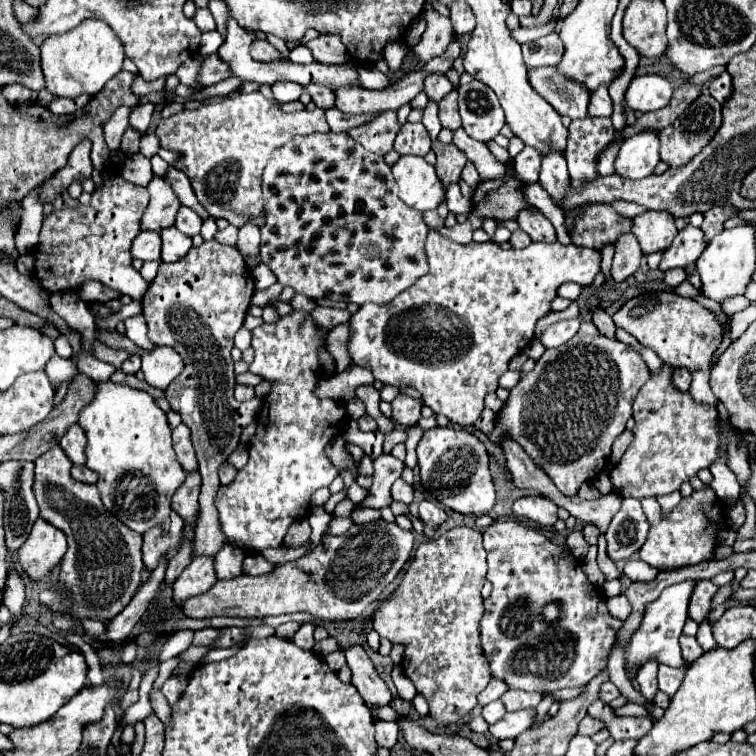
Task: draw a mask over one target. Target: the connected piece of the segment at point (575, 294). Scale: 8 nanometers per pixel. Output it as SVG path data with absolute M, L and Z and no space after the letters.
M575 282L561 284L561 286L559 286L559 290L557 290L557 294L559 294L559 296L569 298L569 300L577 300L577 298L581 296L581 292L583 292L583 286L579 286L579 284L575 284Z

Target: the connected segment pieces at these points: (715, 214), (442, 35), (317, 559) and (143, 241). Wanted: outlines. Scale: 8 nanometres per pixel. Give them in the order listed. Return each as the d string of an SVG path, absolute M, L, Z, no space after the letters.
M713 206L711 210L708 210L703 214L703 224L701 224L701 230L705 232L705 236L707 236L707 242L715 236L715 234L719 234L721 230L723 230L723 222L727 220L727 218L733 218L735 216L735 208L731 208L731 206Z
M425 2L423 18L427 20L427 28L419 42L411 46L411 58L415 58L415 64L427 64L429 60L441 56L447 50L447 44L453 38L453 26L451 20L441 16L431 2Z
M383 518L365 522L365 524L353 524L345 534L341 536L323 536L319 546L315 546L309 554L305 554L299 560L277 564L269 574L261 576L237 576L229 580L217 580L205 594L199 594L191 600L185 600L181 604L185 616L189 618L211 618L211 616L275 616L275 614L295 614L295 612L307 612L313 618L321 620L357 620L361 618L367 608L379 600L381 592L397 578L403 564L409 560L413 548L413 532L401 530L395 522L385 522Z
M139 232L131 246L133 258L139 258L143 262L147 260L159 260L161 258L161 238L157 232Z

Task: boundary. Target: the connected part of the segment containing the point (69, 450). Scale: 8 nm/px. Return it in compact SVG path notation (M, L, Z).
M73 424L65 436L61 438L61 448L63 452L67 454L67 458L73 462L73 464L85 464L85 444L87 444L87 438L85 438L85 432L79 424Z

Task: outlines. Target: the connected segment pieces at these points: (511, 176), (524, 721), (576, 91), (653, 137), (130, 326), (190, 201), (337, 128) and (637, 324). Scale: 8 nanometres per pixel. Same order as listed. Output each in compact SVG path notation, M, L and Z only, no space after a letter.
M509 170L503 180L479 182L473 194L473 210L463 224L455 224L453 228L443 226L435 232L457 244L469 244L473 230L481 228L481 218L515 220L519 208L525 206L529 206L529 202L523 196L523 182L517 180L515 172Z
M525 708L525 710L507 712L497 724L489 726L489 732L499 740L515 738L521 732L533 728L533 724L535 724L535 708Z
M555 66L529 70L529 80L535 92L539 92L539 96L543 96L561 116L587 116L587 92L583 92L579 84L567 84L567 80L559 80L559 76L555 76Z
M641 130L629 136L615 160L615 172L625 178L645 178L659 164L659 132Z
M141 314L131 316L125 320L125 334L129 340L133 340L137 346L143 348L153 348L153 344L147 340L147 326L145 326L145 318Z
M169 166L167 174L165 174L165 182L173 188L173 192L177 194L177 198L181 200L183 206L195 210L203 220L209 216L207 210L203 210L201 204L197 202L197 198L193 194L193 188L191 188L191 184L189 184L189 180L187 180L187 176L183 172L179 172L175 166Z
M327 108L325 110L325 118L327 118L327 124L333 132L347 132L363 122L369 122L371 118L375 118L377 114L371 114L371 116L347 116L343 112L339 112L337 108Z
M645 292L641 296L631 298L613 314L615 326L621 326L631 336L639 340L639 344L651 348L667 366L687 368L693 376L689 394L697 404L707 404L717 408L719 400L713 396L709 388L709 370L711 356L723 340L723 326L711 310L703 308L699 302L691 298L677 296L675 292Z

